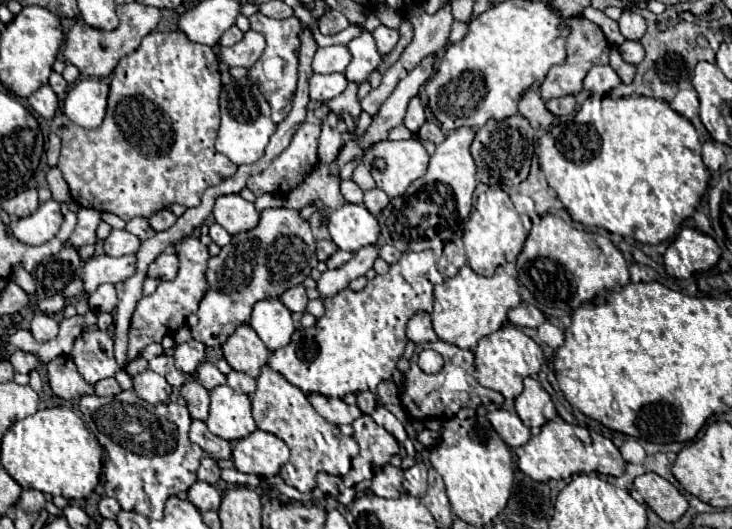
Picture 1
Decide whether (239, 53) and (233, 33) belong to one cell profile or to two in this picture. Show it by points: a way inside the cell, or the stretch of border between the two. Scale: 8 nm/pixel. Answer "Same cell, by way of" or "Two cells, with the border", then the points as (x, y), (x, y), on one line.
Two cells, with the border (219, 43), (225, 47), (234, 46), (234, 44), (241, 42), (241, 39), (244, 38), (245, 33)

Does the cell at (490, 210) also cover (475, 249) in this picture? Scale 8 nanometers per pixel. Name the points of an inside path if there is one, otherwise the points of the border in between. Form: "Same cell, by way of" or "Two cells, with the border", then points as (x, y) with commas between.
Same cell, by way of (493, 231)

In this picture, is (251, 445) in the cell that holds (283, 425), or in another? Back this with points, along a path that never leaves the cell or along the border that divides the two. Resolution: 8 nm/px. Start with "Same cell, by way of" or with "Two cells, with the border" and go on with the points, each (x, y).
Two cells, with the border (257, 429), (274, 434), (274, 436), (283, 440), (290, 449), (289, 460), (280, 468), (278, 475)

